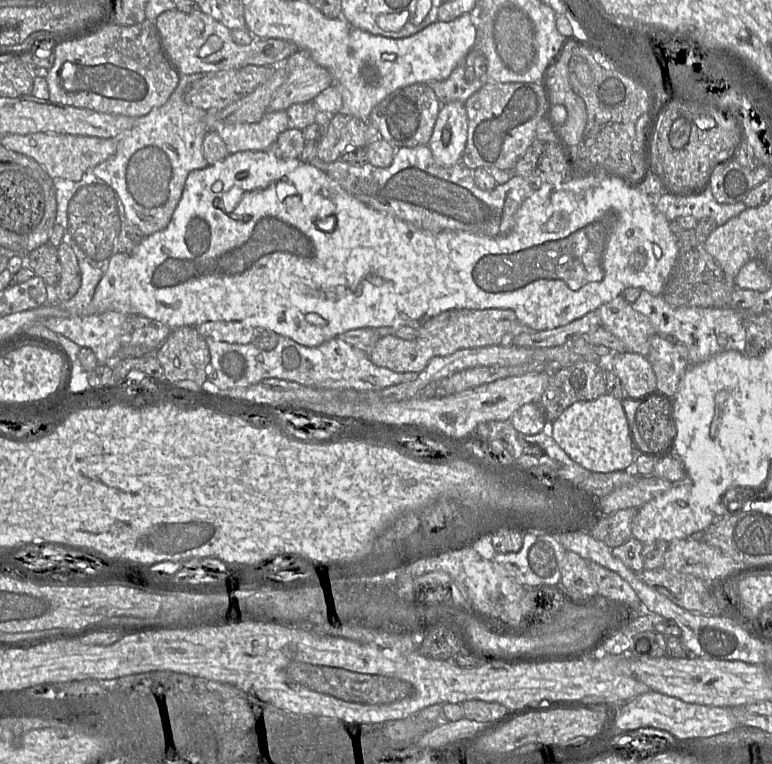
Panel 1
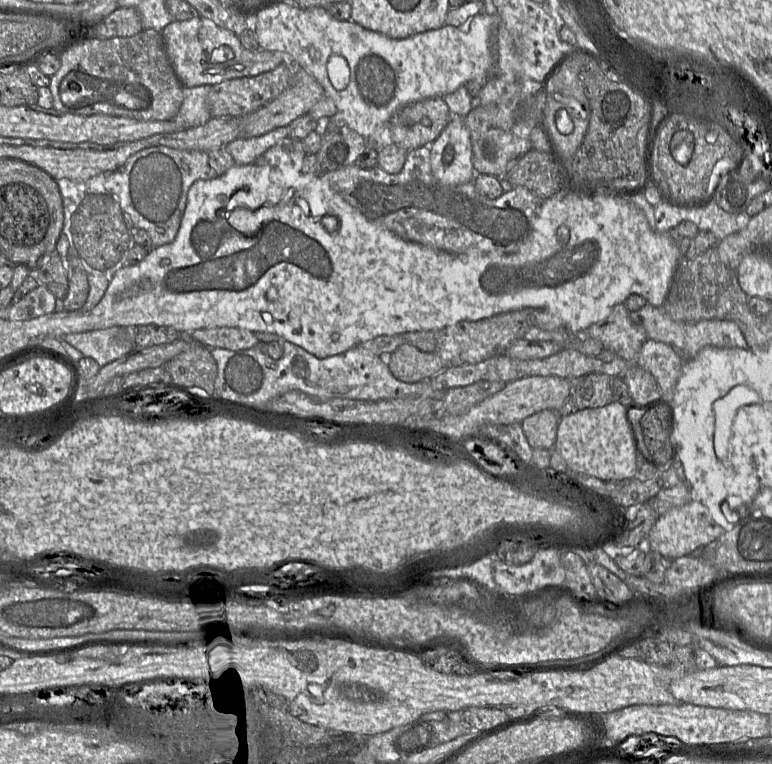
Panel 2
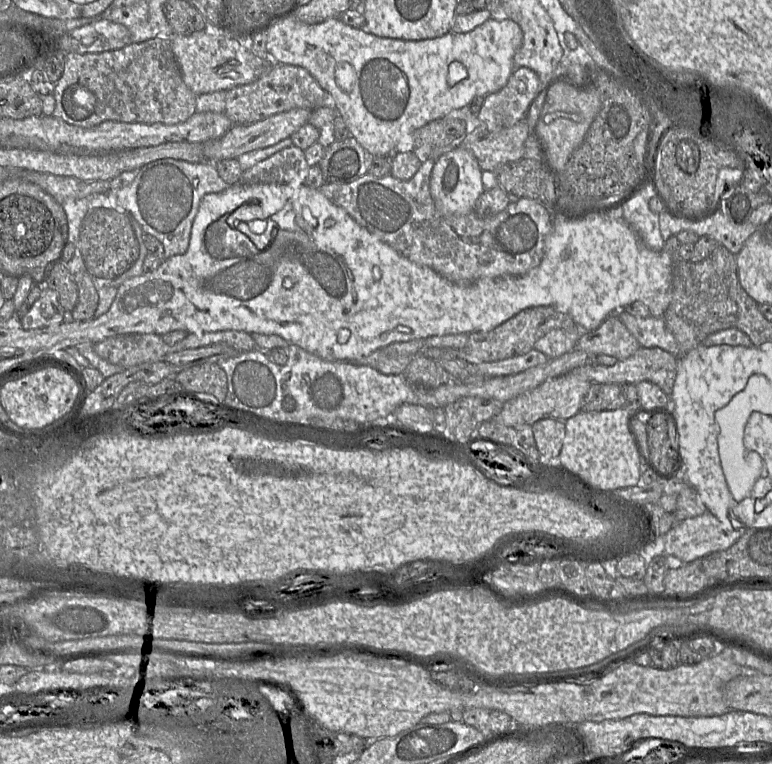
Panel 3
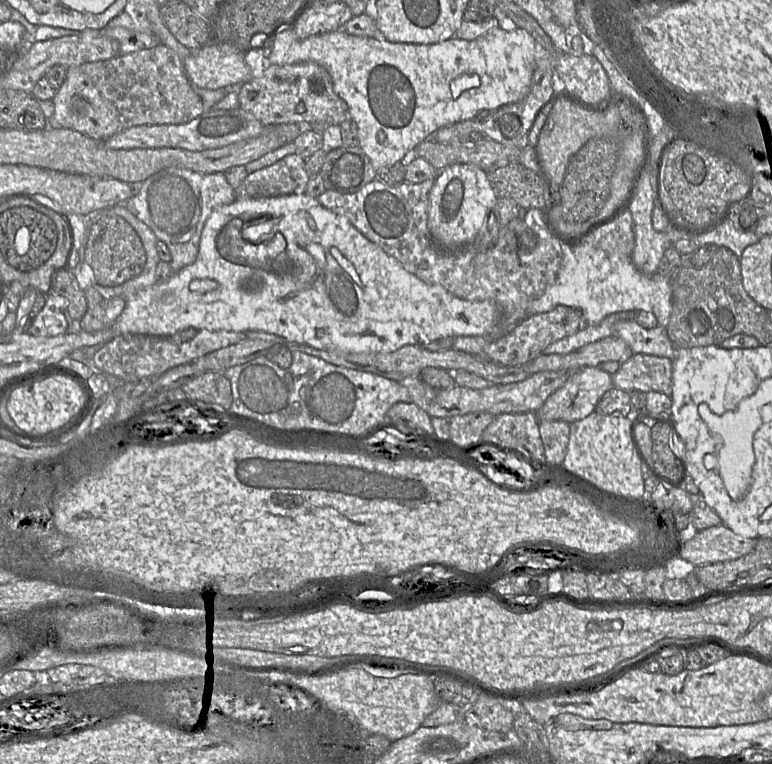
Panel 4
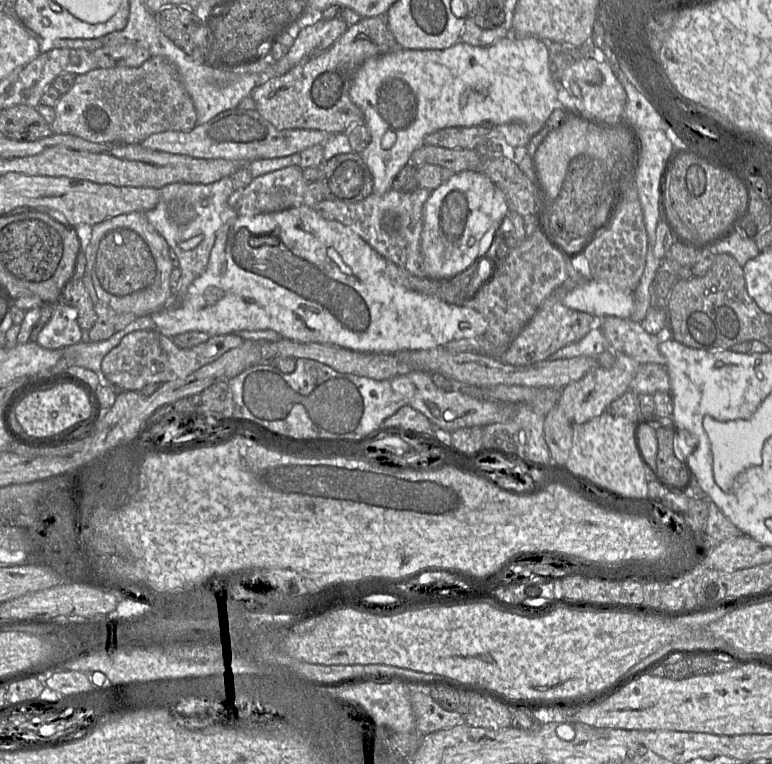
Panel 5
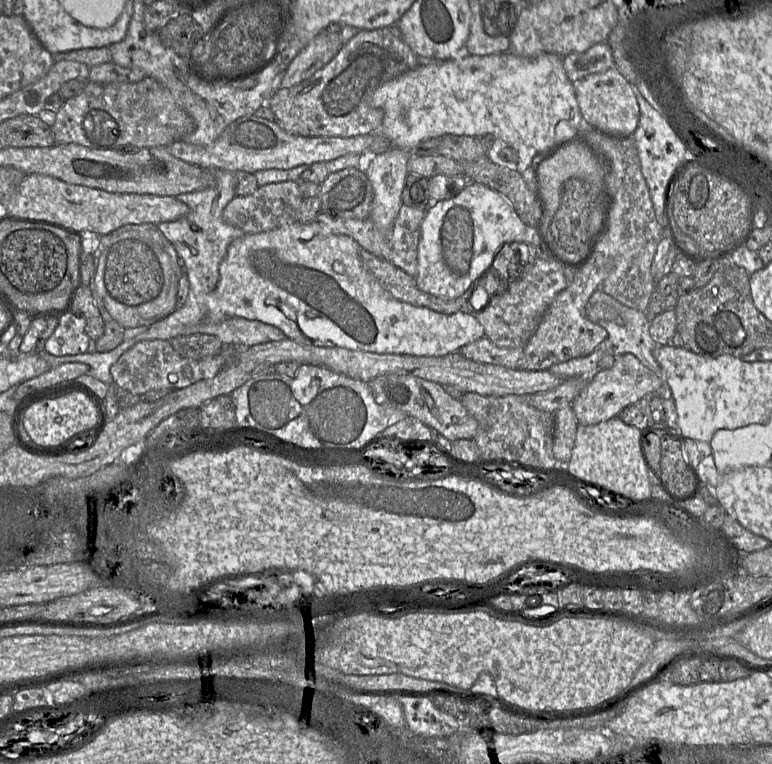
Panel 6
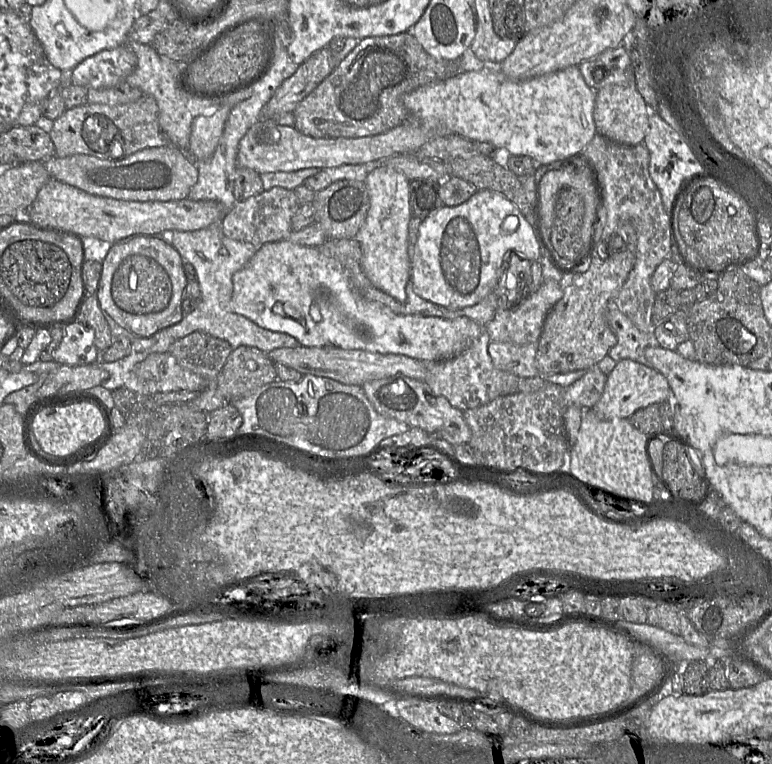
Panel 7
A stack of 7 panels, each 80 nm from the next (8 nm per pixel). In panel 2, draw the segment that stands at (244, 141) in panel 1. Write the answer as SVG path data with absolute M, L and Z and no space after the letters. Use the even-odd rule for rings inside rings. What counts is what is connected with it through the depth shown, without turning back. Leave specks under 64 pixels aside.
M283 126L261 136L239 137L228 143L225 148L237 165L248 165L286 137L289 137L289 130L287 126Z

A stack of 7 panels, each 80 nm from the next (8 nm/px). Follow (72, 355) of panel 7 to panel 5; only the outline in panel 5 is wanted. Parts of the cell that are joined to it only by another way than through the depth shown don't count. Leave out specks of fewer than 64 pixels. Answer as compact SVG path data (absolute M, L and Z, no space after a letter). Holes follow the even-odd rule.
M62 302L55 309L48 322L37 336L37 343L47 349L64 349L83 340L83 331L78 322L78 311Z

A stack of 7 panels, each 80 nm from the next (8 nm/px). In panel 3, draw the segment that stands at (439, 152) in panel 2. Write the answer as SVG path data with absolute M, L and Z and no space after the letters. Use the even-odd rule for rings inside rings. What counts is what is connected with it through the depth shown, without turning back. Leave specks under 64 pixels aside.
M457 146L434 161L430 191L437 210L446 216L462 216L475 211L478 199L485 191L483 170L475 157L464 147Z

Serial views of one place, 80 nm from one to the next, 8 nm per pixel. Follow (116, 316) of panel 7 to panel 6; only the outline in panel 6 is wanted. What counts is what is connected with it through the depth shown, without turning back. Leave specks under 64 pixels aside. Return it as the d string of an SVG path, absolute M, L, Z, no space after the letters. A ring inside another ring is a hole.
M151 223L128 224L118 228L110 234L100 236L100 244L93 257L98 260L96 272L94 275L94 282L97 294L104 303L104 306L106 307L110 315L125 329L150 325L155 321L167 317L177 308L177 292L179 280L181 277L181 269L177 265L179 255L173 245L165 238L165 236L161 233L156 225Z

